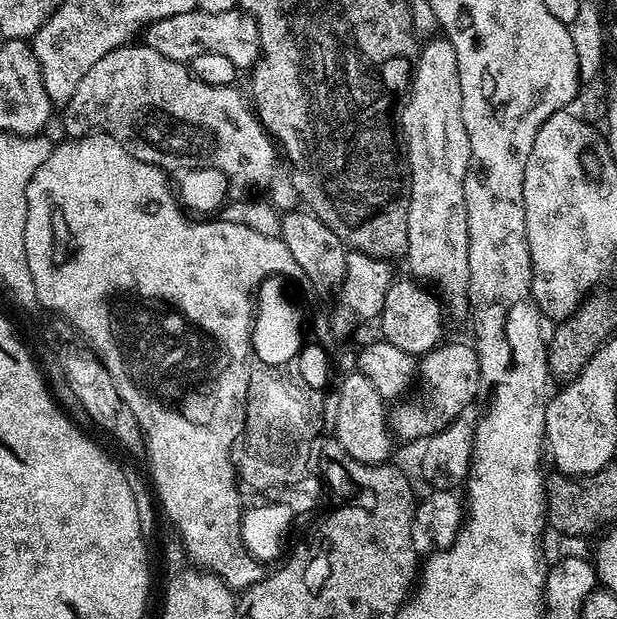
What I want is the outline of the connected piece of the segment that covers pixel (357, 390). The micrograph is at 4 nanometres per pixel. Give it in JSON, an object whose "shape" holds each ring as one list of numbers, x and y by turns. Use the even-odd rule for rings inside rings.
{"shape":[[350,371,342,379,337,389,337,414,333,417,333,429,343,451,347,451,357,465,380,465,390,460,389,452,395,446,395,438,389,428,387,403,379,391,375,391,367,375]]}

